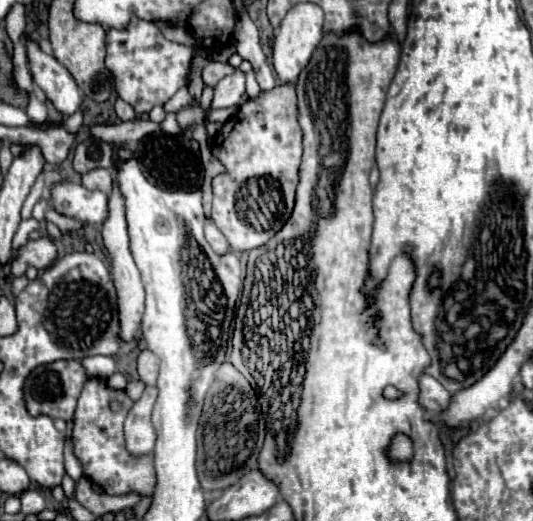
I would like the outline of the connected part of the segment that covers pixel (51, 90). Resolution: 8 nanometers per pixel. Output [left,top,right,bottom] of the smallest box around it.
[26,42,82,116]

